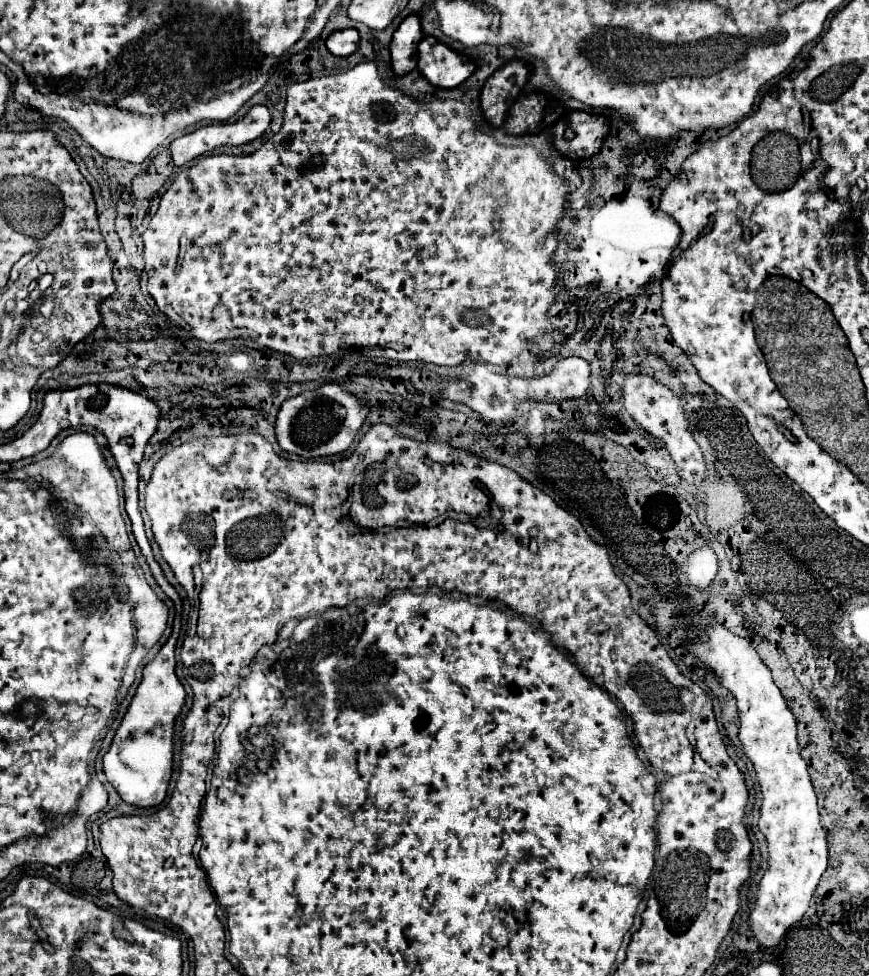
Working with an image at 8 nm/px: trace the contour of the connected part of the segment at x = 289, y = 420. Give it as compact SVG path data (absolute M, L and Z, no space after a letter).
M325 383L315 391L303 391L287 399L277 413L275 437L285 453L301 455L305 459L315 459L343 453L353 443L359 427L365 423L369 405L357 399L349 391L341 389L337 383Z

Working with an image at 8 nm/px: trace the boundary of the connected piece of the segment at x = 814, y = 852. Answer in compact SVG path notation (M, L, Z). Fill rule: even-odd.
M709 621L707 637L689 643L689 651L701 667L711 669L721 683L735 695L739 707L739 739L745 755L753 761L763 803L759 829L769 843L769 869L759 883L755 909L749 915L753 937L765 948L781 943L789 927L805 915L813 891L827 869L827 835L821 827L817 795L813 791L807 763L799 755L797 727L779 687L773 683L771 671L763 665L757 651L747 639L741 639Z

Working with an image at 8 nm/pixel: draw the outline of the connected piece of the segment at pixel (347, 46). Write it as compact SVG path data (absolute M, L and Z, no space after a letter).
M341 29L327 37L327 49L337 57L347 57L355 53L359 47L359 31L357 29Z

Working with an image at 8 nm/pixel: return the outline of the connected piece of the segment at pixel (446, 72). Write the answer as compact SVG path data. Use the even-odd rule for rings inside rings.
M431 35L423 37L419 47L419 71L429 83L437 87L457 87L477 69L473 59L453 51L441 41L435 41L435 37Z

